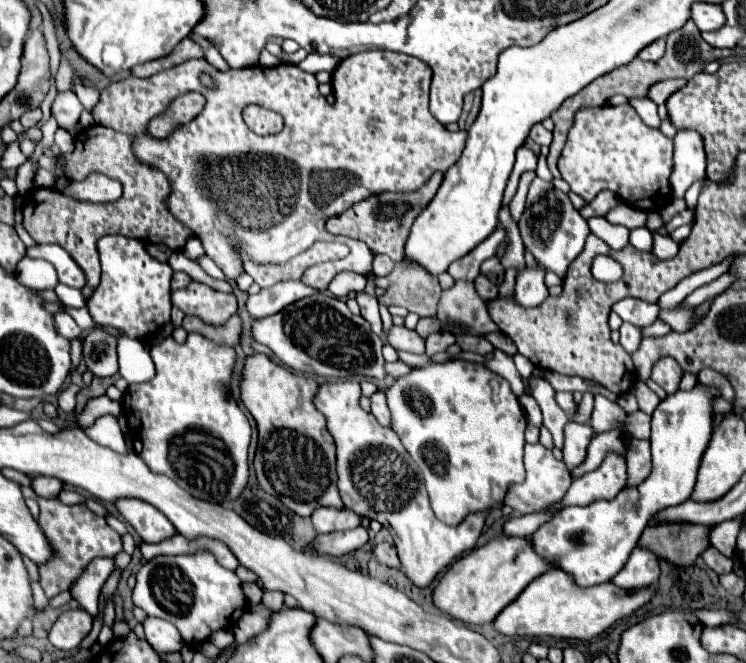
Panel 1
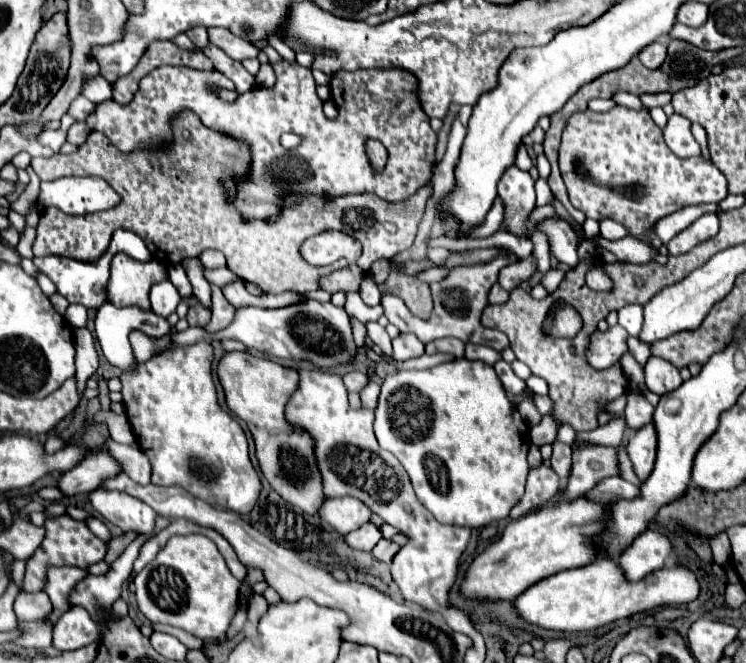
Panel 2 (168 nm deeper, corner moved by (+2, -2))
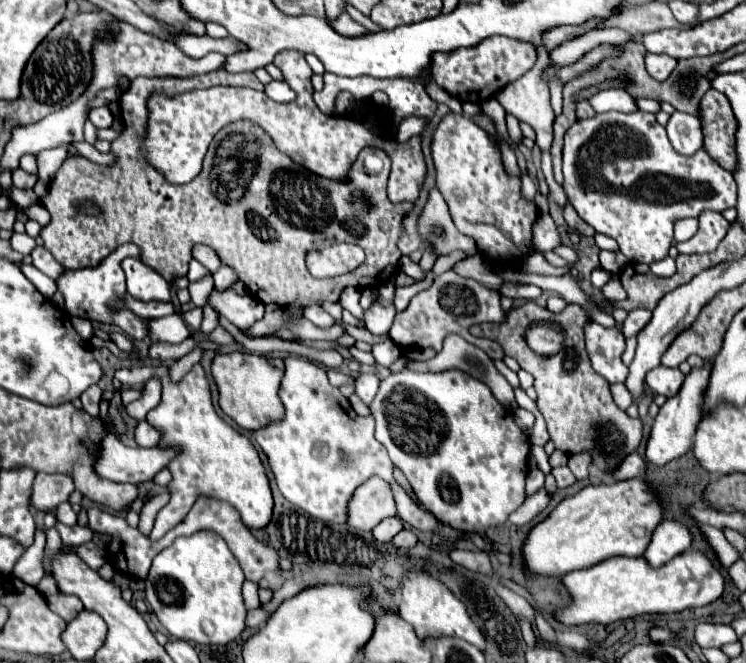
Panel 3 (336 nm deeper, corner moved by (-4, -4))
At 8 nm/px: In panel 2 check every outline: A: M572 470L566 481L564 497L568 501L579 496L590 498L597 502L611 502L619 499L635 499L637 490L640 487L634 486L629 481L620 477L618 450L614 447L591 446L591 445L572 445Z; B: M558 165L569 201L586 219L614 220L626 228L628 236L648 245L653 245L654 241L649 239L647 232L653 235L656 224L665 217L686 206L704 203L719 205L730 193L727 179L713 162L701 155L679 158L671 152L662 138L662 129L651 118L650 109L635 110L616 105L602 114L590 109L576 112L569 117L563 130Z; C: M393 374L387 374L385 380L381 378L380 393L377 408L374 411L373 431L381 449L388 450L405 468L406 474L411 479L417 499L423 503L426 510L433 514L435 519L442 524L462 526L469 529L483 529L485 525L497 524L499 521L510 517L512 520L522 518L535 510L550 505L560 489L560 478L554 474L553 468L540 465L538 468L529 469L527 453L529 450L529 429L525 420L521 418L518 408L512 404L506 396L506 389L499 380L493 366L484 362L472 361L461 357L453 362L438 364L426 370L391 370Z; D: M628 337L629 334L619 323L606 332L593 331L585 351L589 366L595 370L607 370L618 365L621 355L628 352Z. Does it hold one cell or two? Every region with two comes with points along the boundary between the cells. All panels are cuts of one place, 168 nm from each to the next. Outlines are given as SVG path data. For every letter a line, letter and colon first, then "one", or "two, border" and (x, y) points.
A: two, border (619, 477), (606, 477), (593, 486), (586, 494)
B: one
C: two, border (530, 469), (525, 479), (524, 490), (510, 510), (510, 516)
D: one

